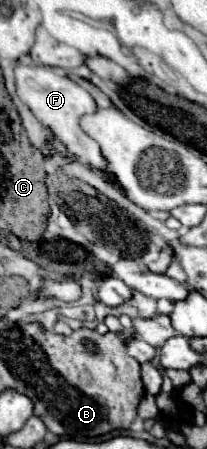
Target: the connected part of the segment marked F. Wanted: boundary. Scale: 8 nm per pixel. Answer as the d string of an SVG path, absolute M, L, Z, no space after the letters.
M18 65L16 67L16 93L22 99L22 103L28 105L28 109L40 121L40 125L44 129L48 129L66 147L66 151L78 159L78 163L82 163L84 167L88 167L90 171L94 171L96 175L100 175L104 179L110 177L110 175L106 175L108 163L100 151L100 145L92 137L88 137L78 125L82 115L94 113L98 109L94 97L84 87L74 83L66 75L56 75L50 67Z

